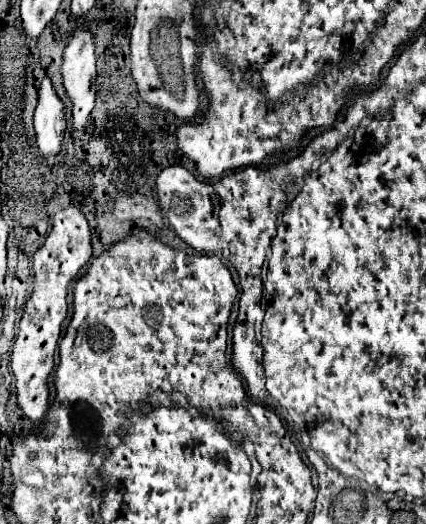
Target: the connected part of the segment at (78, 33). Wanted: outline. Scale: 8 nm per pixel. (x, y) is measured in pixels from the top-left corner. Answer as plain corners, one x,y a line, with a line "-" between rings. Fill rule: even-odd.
76,26
74,28
74,34
68,42
68,46
64,48
64,56
62,56
62,66
60,66
60,72
62,72
62,84
64,84
64,90
72,102
72,128
78,130
86,124
92,108
94,108
94,96
96,96
96,90
92,88
94,86
94,80
96,80
96,56
94,56
94,38
92,34
88,32
86,26

